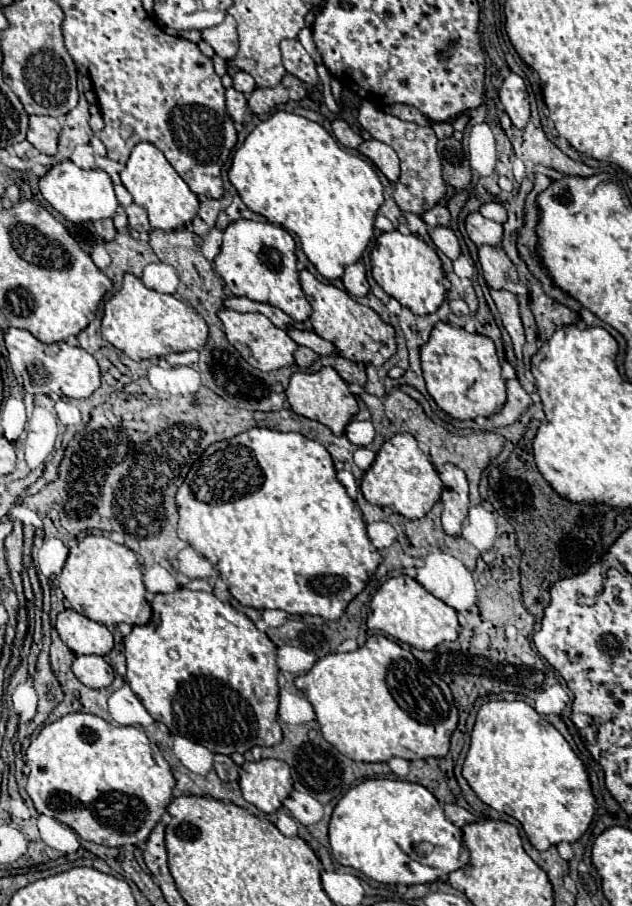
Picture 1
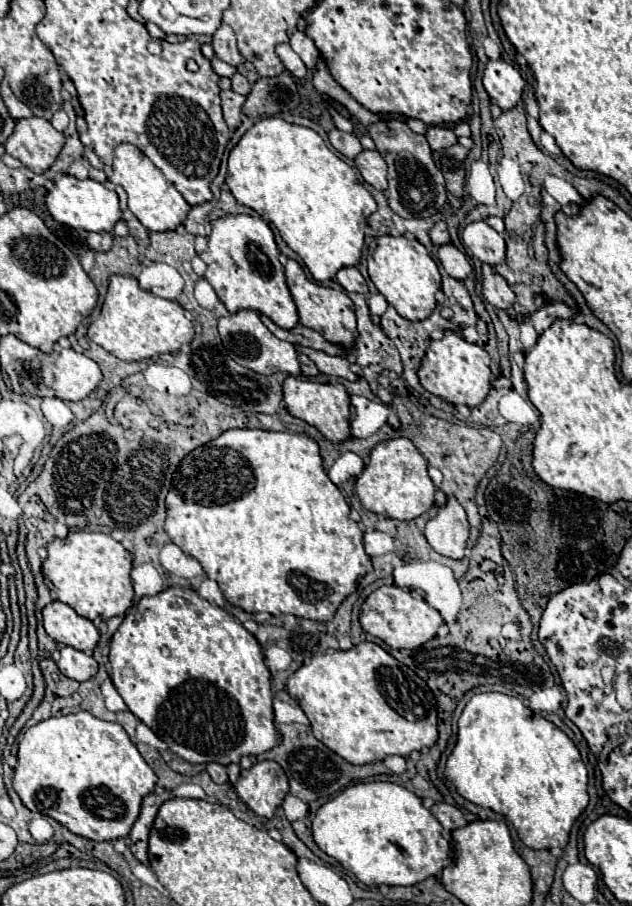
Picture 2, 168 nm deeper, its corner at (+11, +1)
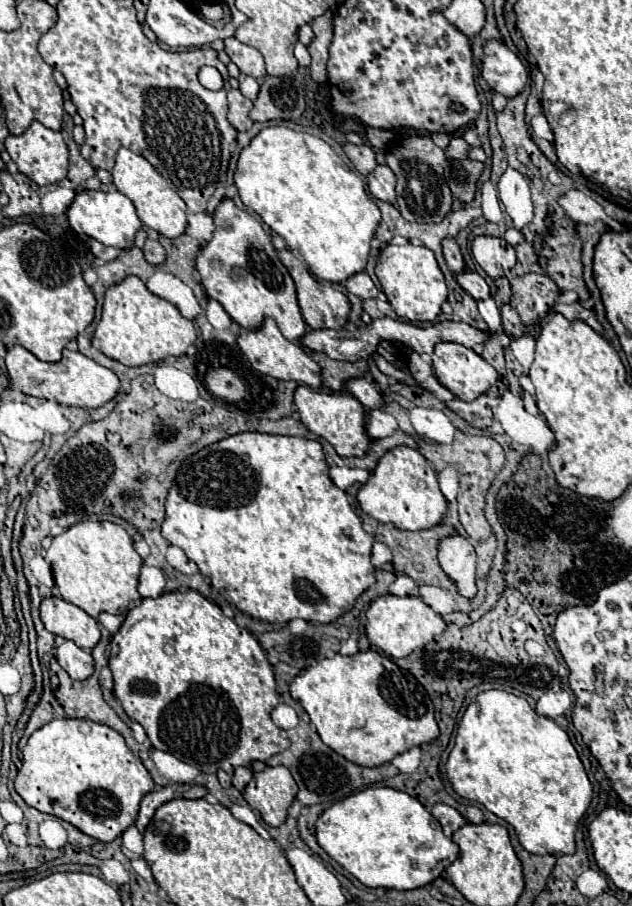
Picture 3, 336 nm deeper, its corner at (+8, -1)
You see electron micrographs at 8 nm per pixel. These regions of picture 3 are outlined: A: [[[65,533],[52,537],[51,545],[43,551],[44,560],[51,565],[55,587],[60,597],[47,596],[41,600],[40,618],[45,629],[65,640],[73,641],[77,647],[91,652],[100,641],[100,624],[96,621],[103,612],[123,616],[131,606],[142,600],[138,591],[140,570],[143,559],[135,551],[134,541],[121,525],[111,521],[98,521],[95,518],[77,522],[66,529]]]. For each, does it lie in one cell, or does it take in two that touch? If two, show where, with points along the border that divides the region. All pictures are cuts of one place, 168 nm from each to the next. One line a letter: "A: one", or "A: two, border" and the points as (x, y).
A: two, border (60, 597), (79, 606), (95, 619)

